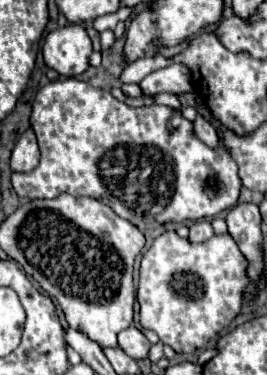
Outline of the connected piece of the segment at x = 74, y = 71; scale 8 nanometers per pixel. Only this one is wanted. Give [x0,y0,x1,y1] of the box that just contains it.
[42,24,92,78]

